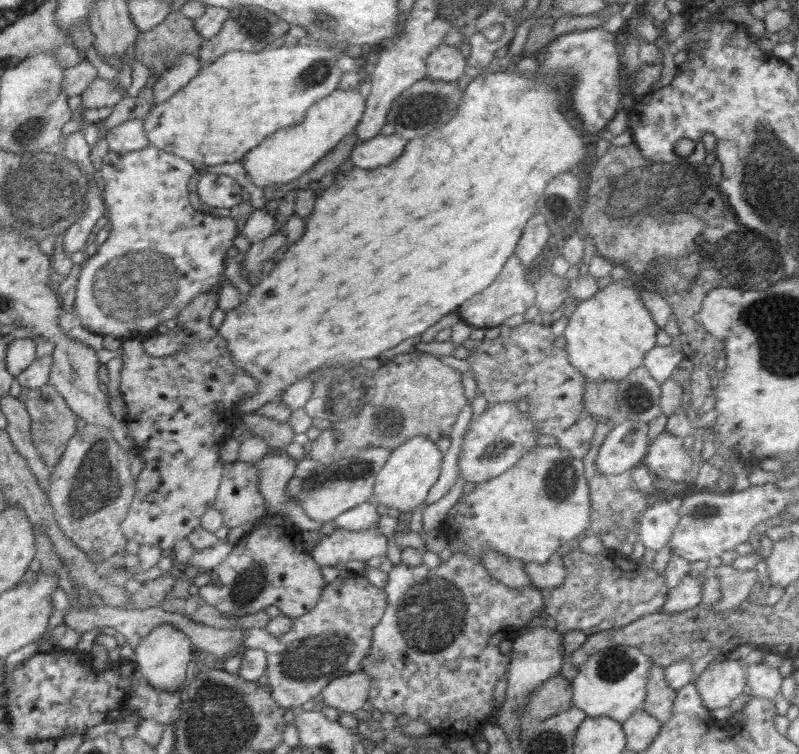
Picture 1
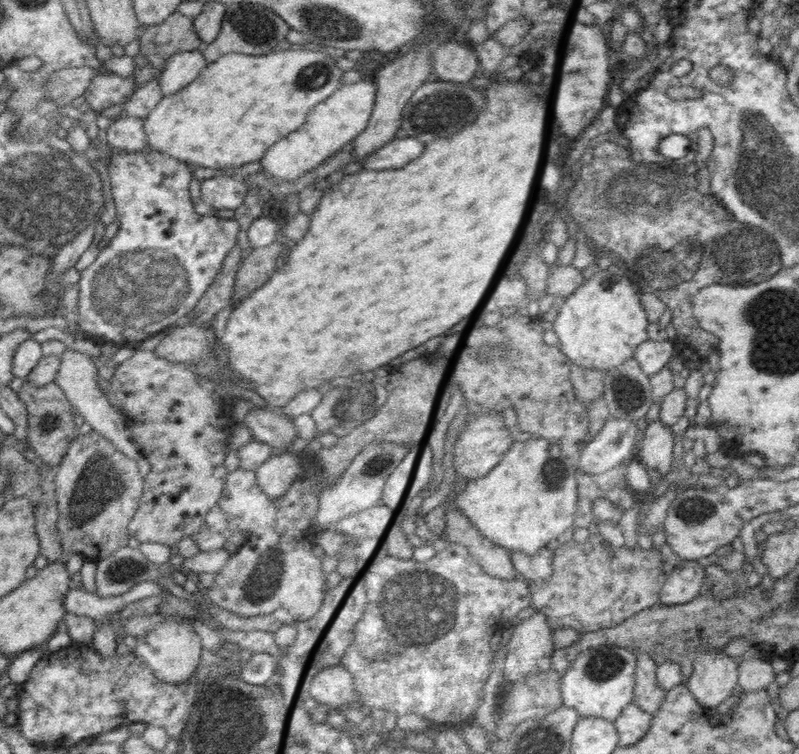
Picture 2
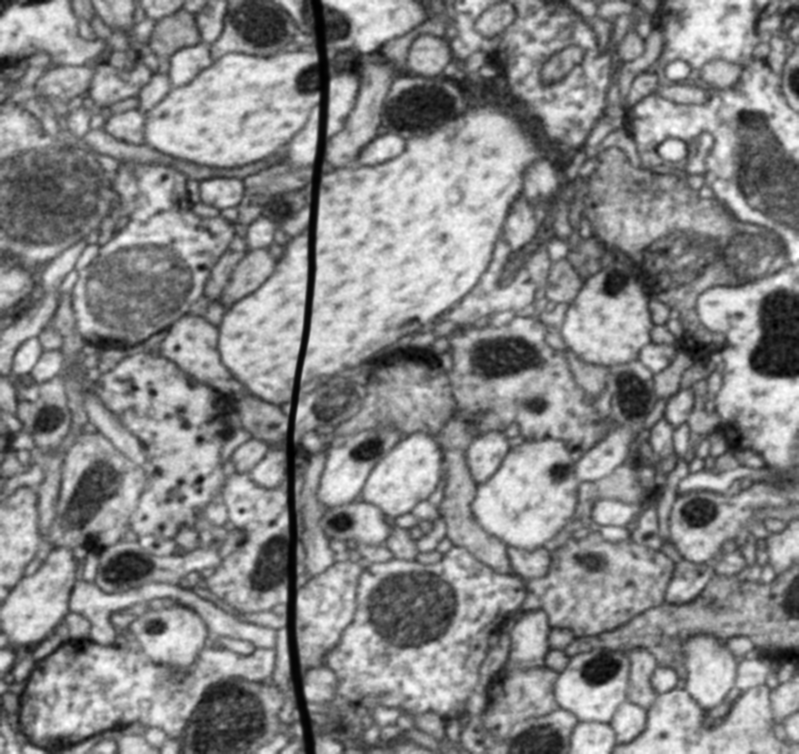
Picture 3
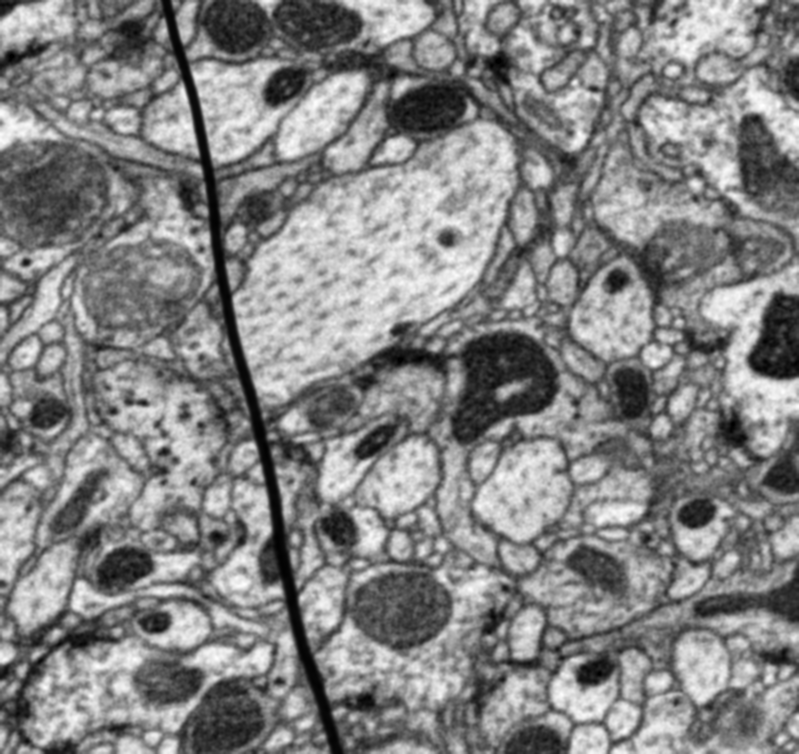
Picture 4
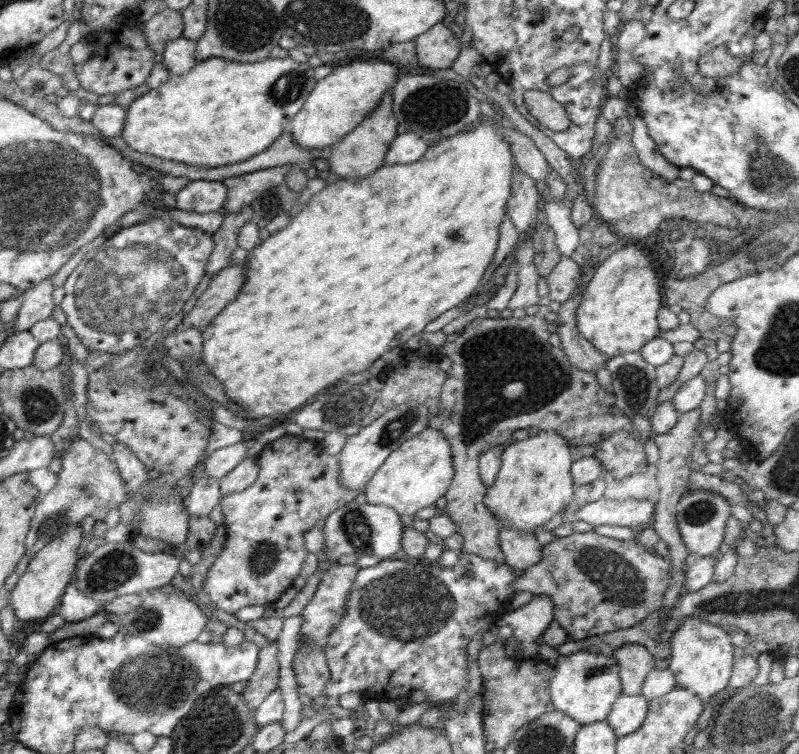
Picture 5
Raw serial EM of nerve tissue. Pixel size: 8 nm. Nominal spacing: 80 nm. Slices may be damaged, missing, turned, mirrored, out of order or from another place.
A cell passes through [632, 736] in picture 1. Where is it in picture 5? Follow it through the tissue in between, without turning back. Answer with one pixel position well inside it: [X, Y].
[629, 712]

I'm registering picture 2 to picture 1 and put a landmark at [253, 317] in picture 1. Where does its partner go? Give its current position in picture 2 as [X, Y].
[261, 320]

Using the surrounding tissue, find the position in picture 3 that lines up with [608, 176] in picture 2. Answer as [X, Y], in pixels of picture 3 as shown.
[612, 180]

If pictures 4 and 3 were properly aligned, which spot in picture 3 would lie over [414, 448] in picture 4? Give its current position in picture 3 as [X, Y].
[418, 446]

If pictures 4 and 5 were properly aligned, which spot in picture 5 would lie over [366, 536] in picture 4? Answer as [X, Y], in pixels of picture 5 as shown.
[379, 533]

